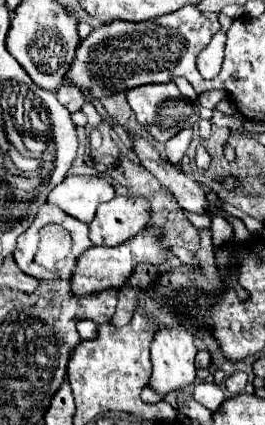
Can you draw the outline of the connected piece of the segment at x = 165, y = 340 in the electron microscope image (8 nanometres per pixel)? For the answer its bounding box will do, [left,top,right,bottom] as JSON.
[150,325,198,395]

